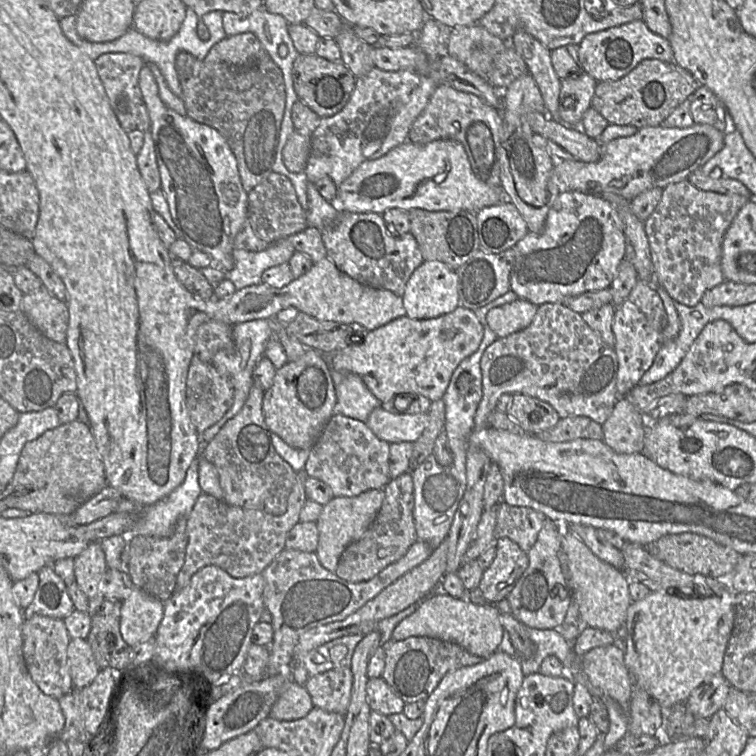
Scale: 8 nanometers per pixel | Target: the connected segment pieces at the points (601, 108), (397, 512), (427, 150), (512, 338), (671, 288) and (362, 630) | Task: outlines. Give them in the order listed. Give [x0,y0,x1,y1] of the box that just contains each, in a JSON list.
[[591,59,699,129],[335,471,417,583],[336,139,503,215],[474,303,619,430],[644,179,749,306],[293,538,448,661]]

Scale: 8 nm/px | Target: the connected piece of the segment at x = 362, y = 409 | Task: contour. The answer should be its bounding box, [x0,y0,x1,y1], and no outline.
[331,369,381,423]

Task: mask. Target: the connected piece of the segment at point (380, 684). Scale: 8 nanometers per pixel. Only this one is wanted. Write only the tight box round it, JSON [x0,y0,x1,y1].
[366,677,405,716]

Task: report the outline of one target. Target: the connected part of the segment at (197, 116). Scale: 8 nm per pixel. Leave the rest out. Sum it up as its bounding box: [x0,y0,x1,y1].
[175,51,286,193]

